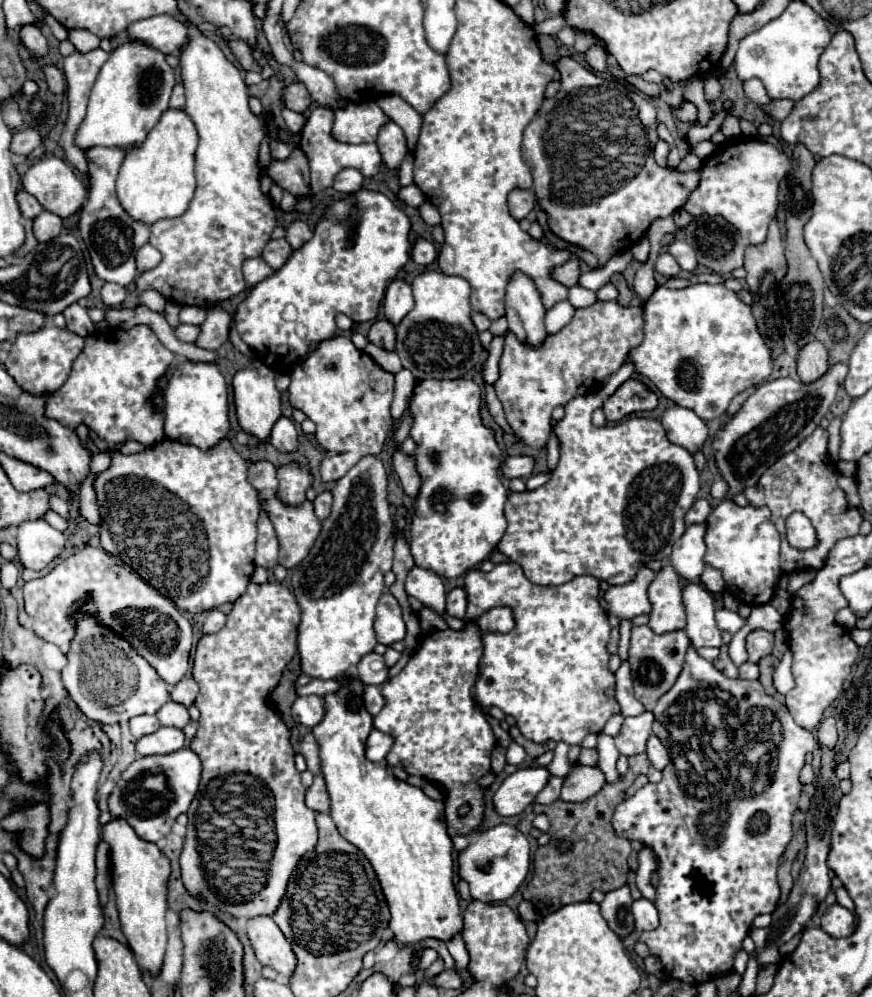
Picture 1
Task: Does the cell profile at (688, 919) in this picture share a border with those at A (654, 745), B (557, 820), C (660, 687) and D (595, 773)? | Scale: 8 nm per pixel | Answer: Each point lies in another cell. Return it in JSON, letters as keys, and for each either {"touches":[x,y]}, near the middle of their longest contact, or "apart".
{"A":{"touches":[665,748]},"B":{"touches":[611,823]},"C":{"touches":[675,679]},"D":"apart"}

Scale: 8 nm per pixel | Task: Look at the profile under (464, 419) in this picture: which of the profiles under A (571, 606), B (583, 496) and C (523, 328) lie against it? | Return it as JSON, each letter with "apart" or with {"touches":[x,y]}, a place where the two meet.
{"A":{"touches":[470,570]},"B":{"touches":[506,521]},"C":"apart"}

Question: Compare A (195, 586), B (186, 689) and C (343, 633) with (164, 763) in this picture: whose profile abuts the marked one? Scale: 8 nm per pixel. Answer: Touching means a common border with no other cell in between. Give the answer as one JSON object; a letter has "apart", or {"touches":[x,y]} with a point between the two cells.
{"A":"apart","B":"apart","C":"apart"}

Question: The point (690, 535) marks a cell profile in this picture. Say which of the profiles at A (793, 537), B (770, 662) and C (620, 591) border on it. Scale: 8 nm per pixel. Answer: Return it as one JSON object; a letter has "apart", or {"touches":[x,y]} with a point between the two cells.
{"A":"apart","B":"apart","C":"apart"}

